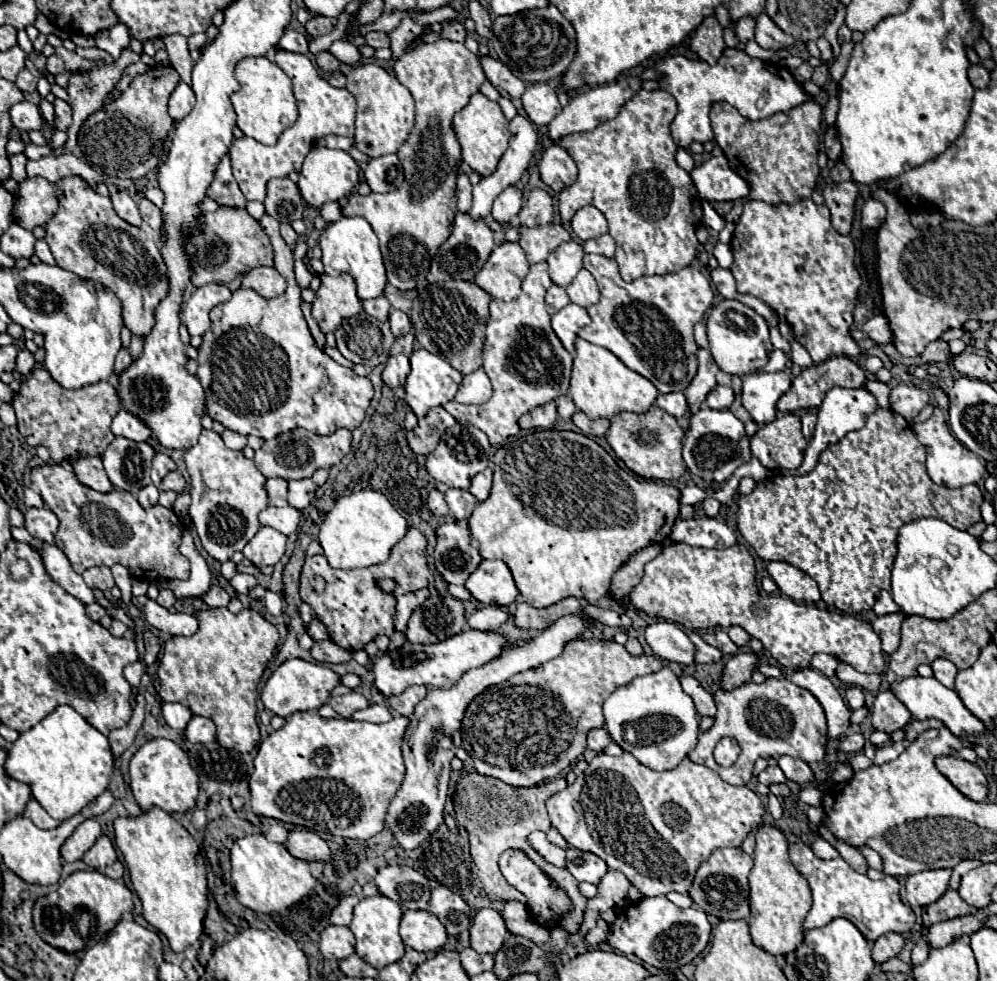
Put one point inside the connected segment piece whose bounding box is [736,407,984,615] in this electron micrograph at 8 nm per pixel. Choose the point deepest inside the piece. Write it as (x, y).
(839, 523)

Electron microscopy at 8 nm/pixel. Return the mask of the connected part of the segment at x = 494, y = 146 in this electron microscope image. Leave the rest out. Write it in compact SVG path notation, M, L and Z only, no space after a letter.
M480 91L474 93L470 97L470 103L454 115L454 133L456 133L456 139L462 147L462 161L468 163L476 173L480 173L482 177L484 175L490 175L494 173L502 153L506 151L508 147L508 141L510 141L510 131L508 131L508 121L506 117L502 115L500 111L500 105L490 101L488 97L484 97Z

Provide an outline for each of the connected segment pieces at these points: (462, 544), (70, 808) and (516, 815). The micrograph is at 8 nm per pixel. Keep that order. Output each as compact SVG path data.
M444 523L436 529L436 537L436 569L446 583L464 585L482 561L476 545L472 545L470 531L458 523Z
M60 705L14 741L8 751L6 771L10 777L30 785L32 797L50 817L64 821L106 791L114 771L114 759L108 737L94 729L76 709Z
M468 773L460 779L456 793L454 793L454 811L456 811L456 819L458 823L468 831L470 835L470 851L472 851L472 859L478 867L478 877L484 885L486 895L492 901L522 901L526 903L526 897L510 887L510 883L502 877L500 869L498 869L498 857L510 849L510 847L518 847L522 851L526 851L532 859L536 859L542 869L554 879L554 885L562 887L570 899L574 901L574 911L568 913L562 921L562 927L568 933L578 933L580 931L580 921L584 921L584 909L588 907L588 897L580 893L580 883L568 873L568 869L564 867L554 867L552 863L548 863L540 853L536 853L530 845L528 845L528 835L532 831L548 831L550 829L550 817L546 811L546 799L552 797L552 793L558 793L566 787L564 777L560 777L558 781L550 781L550 783L542 783L536 787L512 787L502 783L500 779L492 779L492 777L484 777L480 773Z

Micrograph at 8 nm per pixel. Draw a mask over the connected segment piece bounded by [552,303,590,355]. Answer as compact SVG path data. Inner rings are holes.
M574 303L566 305L564 309L560 309L558 313L552 315L552 329L568 353L574 355L576 335L580 331L580 327L588 325L588 321L590 321L590 317L588 317L586 309L580 305L574 305Z

